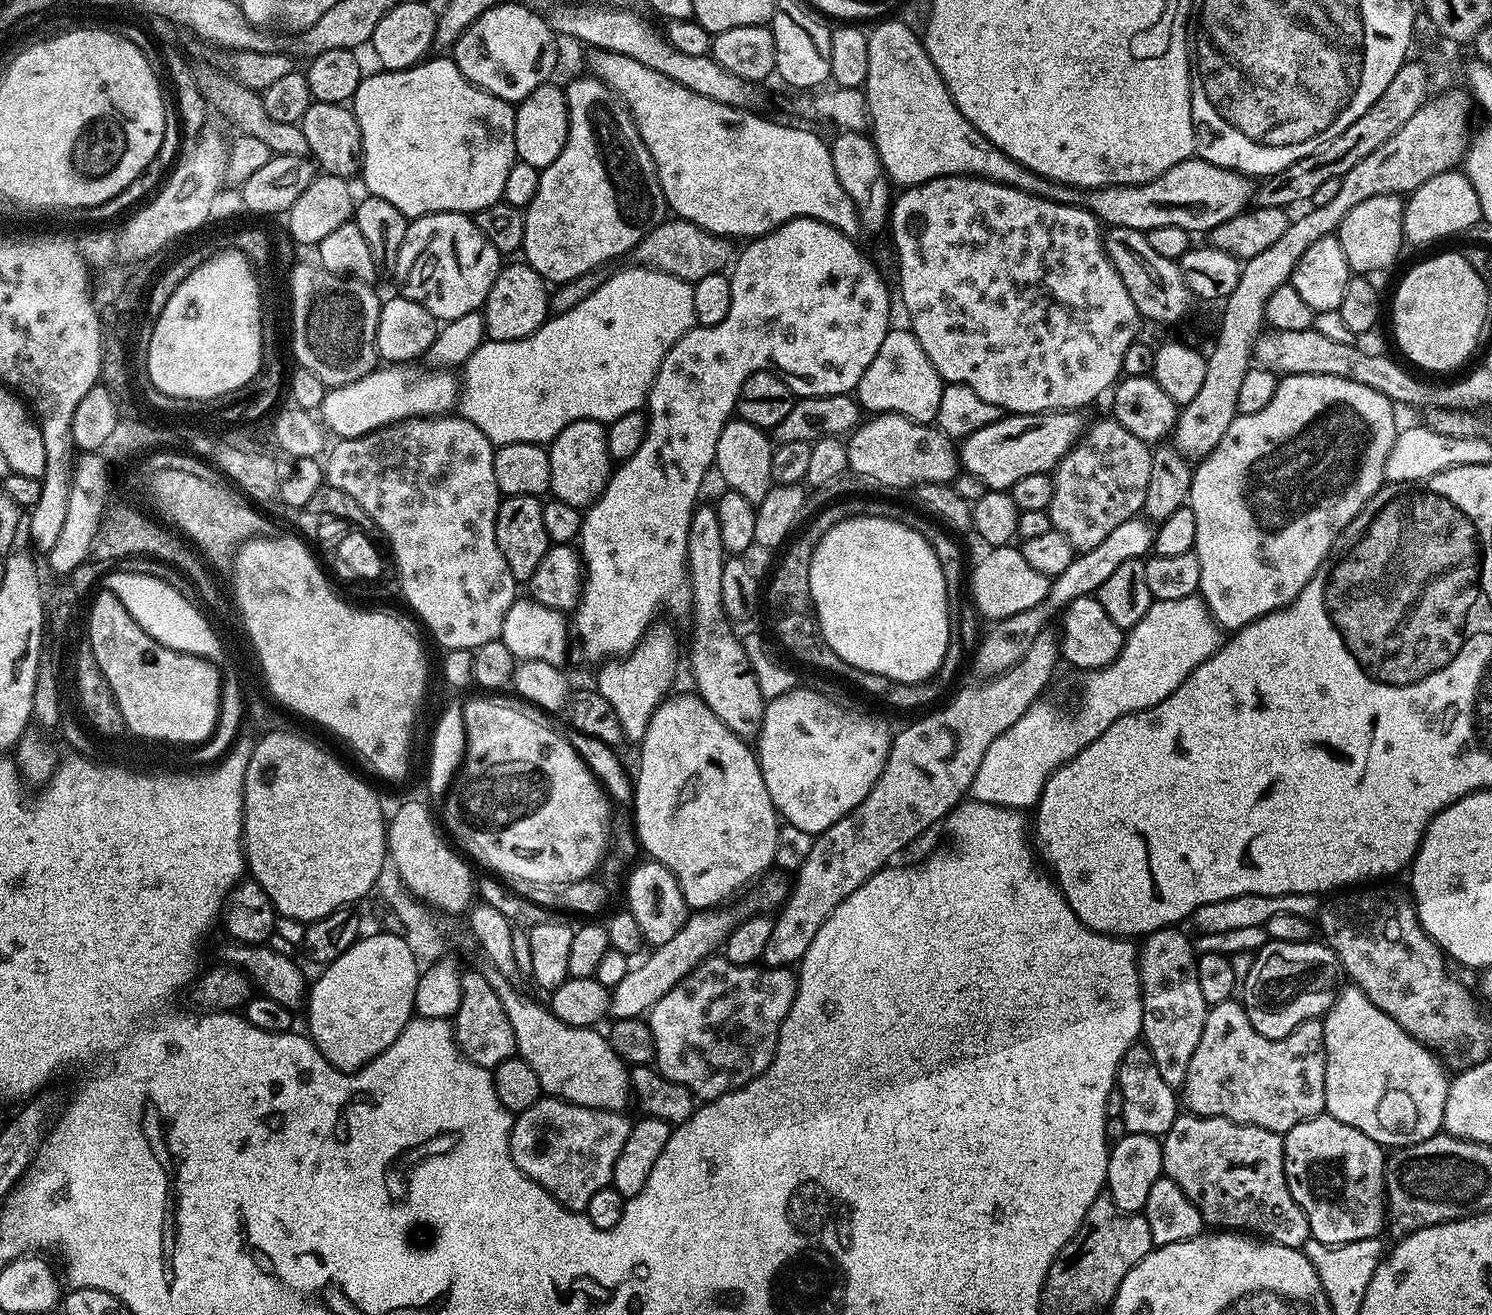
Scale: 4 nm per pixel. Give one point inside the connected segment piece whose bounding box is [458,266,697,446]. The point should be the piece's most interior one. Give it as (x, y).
(596, 362)

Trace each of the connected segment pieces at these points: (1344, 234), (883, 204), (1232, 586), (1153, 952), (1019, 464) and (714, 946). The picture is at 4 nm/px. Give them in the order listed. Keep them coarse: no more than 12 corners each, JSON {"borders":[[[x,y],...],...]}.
{"borders":[[[1399,195],[1358,202],[1338,239],[1349,269],[1373,274],[1405,247]],[[864,132],[830,144],[860,228],[885,231],[894,188]],[[1283,377],[1195,465],[1199,595],[1284,608],[1385,487],[1393,402]],[[1173,926],[1138,948],[1142,1040],[1183,1089],[1210,1007]],[[1079,411],[1004,414],[962,441],[963,471],[1011,490],[1075,448]],[[693,911],[678,934],[631,967],[609,999],[641,1017],[723,949],[738,916]]]}

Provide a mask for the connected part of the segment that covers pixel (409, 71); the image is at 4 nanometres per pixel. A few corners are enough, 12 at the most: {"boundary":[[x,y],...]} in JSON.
{"boundary":[[444,54],[365,75],[362,181],[409,218],[501,203],[515,107]]}

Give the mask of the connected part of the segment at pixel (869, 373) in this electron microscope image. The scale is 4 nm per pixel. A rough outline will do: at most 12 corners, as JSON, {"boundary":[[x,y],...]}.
{"boundary":[[889,327],[854,396],[865,413],[932,424],[946,381]]}

